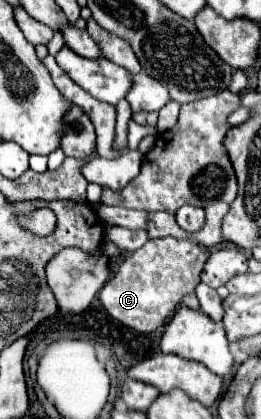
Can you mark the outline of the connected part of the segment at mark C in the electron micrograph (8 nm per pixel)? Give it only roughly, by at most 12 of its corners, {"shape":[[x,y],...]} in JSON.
{"shape":[[174,237],[124,255],[100,301],[154,333],[194,293],[208,249]]}

